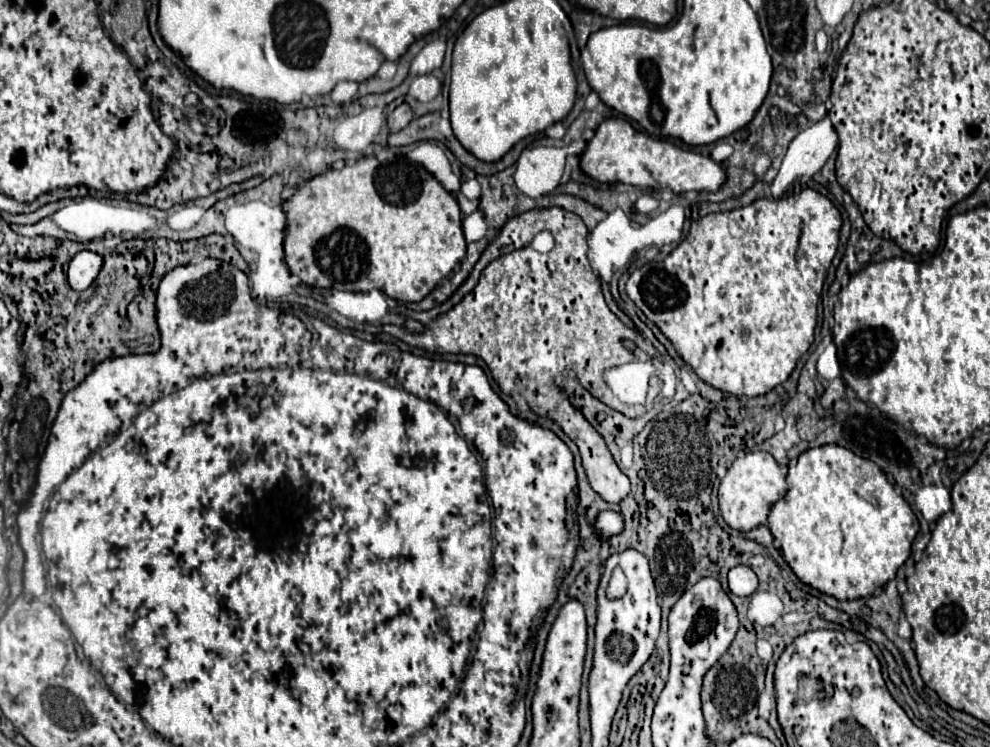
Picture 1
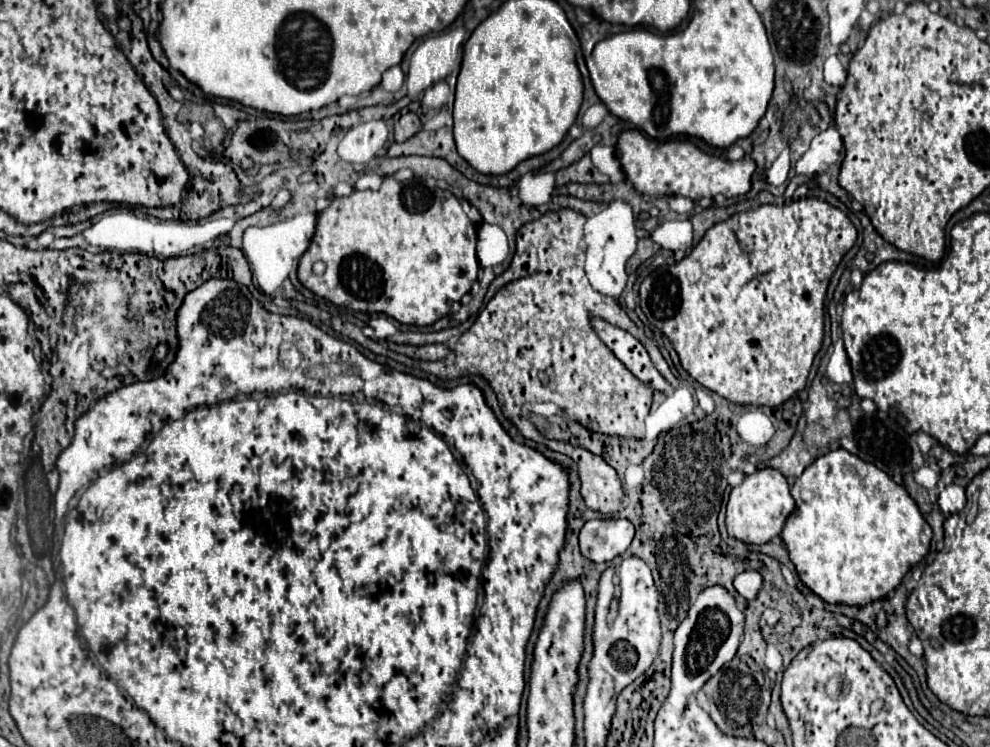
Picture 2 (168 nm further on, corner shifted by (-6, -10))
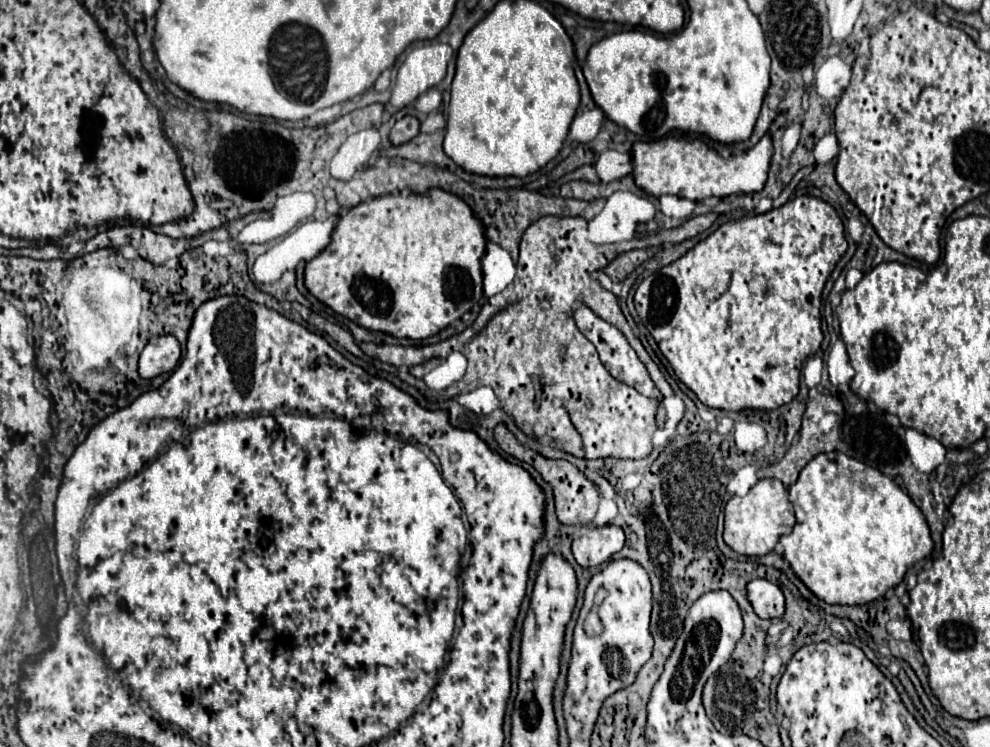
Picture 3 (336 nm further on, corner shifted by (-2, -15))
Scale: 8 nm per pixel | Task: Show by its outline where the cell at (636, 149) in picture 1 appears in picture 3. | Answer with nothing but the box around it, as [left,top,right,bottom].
[630,134,772,202]

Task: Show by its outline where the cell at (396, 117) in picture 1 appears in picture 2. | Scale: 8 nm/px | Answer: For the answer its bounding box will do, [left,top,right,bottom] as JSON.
[394,111,422,143]

